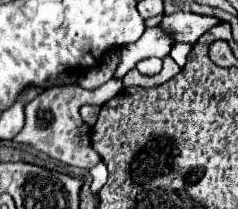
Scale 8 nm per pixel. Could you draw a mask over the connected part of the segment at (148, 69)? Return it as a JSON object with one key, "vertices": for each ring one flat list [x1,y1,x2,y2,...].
{"vertices":[[145,58,141,62,137,62,136,68,141,74,147,74,147,76,153,76,153,74,159,74,161,72,161,60,159,58]]}

